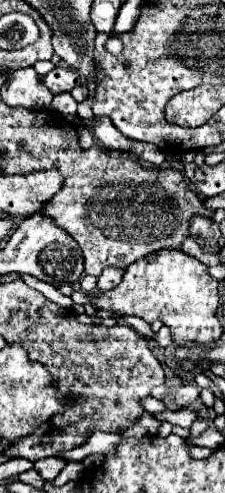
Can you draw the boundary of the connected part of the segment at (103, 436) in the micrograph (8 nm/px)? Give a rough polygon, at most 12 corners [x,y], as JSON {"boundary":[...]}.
{"boundary":[[95,431],[91,439],[56,456],[80,461],[93,453],[113,453],[119,433]]}

